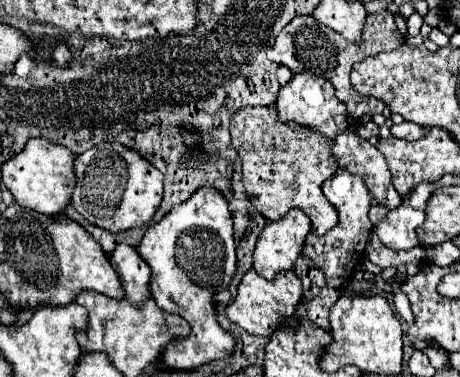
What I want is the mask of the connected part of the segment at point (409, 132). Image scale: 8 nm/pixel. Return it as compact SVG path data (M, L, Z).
M400 123L400 125L392 125L390 127L390 133L394 135L394 137L400 137L400 139L408 139L408 141L414 141L414 139L420 139L422 135L426 135L426 131L428 129L422 129L422 127L418 127L418 125L414 125L414 123Z

